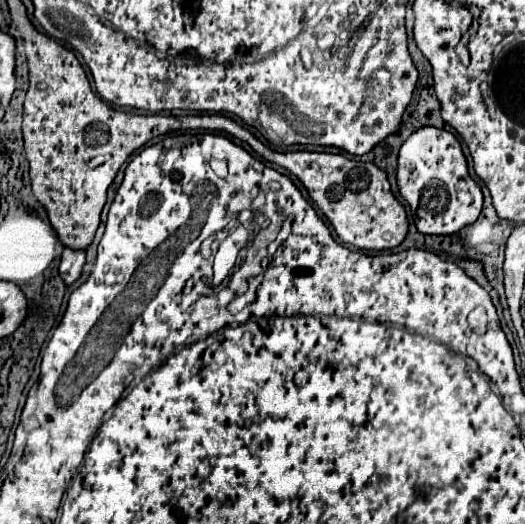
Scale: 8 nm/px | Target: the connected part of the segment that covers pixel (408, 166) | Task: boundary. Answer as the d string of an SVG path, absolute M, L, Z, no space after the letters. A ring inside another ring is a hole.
M421 127L403 143L399 151L397 181L403 199L411 207L417 229L425 235L453 235L465 225L477 221L481 213L481 187L467 173L467 161L461 153L459 141L443 129Z

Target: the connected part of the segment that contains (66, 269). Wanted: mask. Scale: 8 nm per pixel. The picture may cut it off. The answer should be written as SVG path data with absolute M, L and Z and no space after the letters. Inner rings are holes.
M65 249L59 263L59 275L65 281L65 285L73 285L81 277L81 269L85 263L85 251L73 251Z

